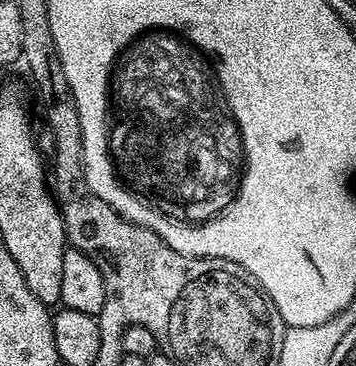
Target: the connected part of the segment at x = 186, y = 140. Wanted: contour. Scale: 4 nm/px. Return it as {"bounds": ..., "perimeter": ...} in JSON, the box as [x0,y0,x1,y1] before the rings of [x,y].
{"bounds":[105,23,242,227],"perimeter":[[[146,23],[146,27],[138,27],[114,55],[110,55],[110,67],[106,67],[105,93],[108,95],[108,105],[112,109],[112,117],[106,117],[106,153],[112,153],[116,161],[122,163],[122,173],[120,173],[120,185],[124,185],[127,194],[140,197],[152,209],[167,215],[172,221],[187,223],[189,227],[194,227],[198,223],[205,223],[208,219],[213,219],[226,208],[238,194],[238,184],[240,182],[240,156],[242,150],[242,133],[238,129],[238,122],[230,111],[230,106],[226,100],[226,94],[222,91],[222,86],[218,80],[218,75],[214,72],[214,64],[188,37],[184,37],[181,29],[171,28],[169,25],[159,25],[158,23]]]}

